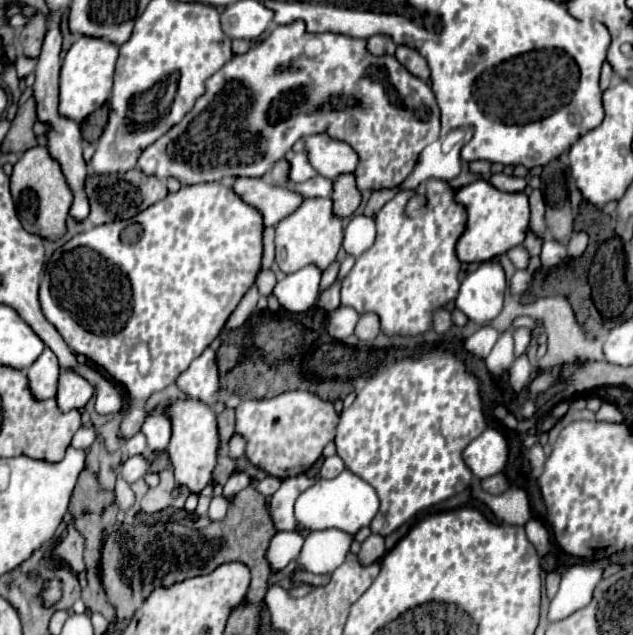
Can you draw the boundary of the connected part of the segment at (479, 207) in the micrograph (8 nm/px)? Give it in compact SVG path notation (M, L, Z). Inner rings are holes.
M474 181L456 193L456 201L468 209L466 231L456 245L456 255L462 263L484 263L524 243L530 225L530 207L526 193L508 193L492 187L488 181Z

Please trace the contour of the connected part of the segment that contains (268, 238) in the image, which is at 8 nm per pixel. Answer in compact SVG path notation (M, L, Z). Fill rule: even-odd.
M265 227L263 231L264 259L262 259L262 269L270 267L274 263L274 243L275 228Z

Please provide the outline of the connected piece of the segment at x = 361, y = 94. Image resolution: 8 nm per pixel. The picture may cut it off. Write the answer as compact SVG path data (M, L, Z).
M296 21L274 27L274 31L246 55L234 55L208 79L206 93L196 101L192 113L152 143L152 147L142 151L138 167L146 175L158 179L176 177L180 183L188 185L230 177L264 177L284 159L298 139L328 131L332 139L346 141L360 155L360 165L354 171L360 191L400 185L412 173L420 151L440 135L440 109L434 91L428 83L402 67L396 57L370 55L364 39L320 33L316 35L320 47L316 55L310 55L308 43L312 39L314 35L304 29L304 23Z

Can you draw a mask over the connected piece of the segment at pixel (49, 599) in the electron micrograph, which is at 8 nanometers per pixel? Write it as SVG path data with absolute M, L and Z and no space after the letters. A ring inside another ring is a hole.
M58 581L46 583L46 587L44 587L44 591L42 591L42 599L44 599L46 605L56 603L56 601L60 599L60 583L58 583Z

